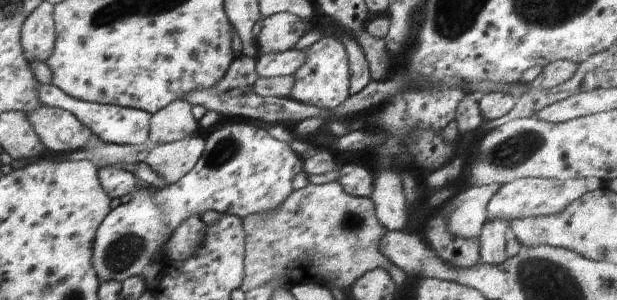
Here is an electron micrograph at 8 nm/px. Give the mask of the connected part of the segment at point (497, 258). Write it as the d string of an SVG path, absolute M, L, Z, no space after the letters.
M494 219L484 221L482 231L478 235L480 263L488 265L500 265L504 263L506 255L506 241L509 233L509 222L506 219Z

